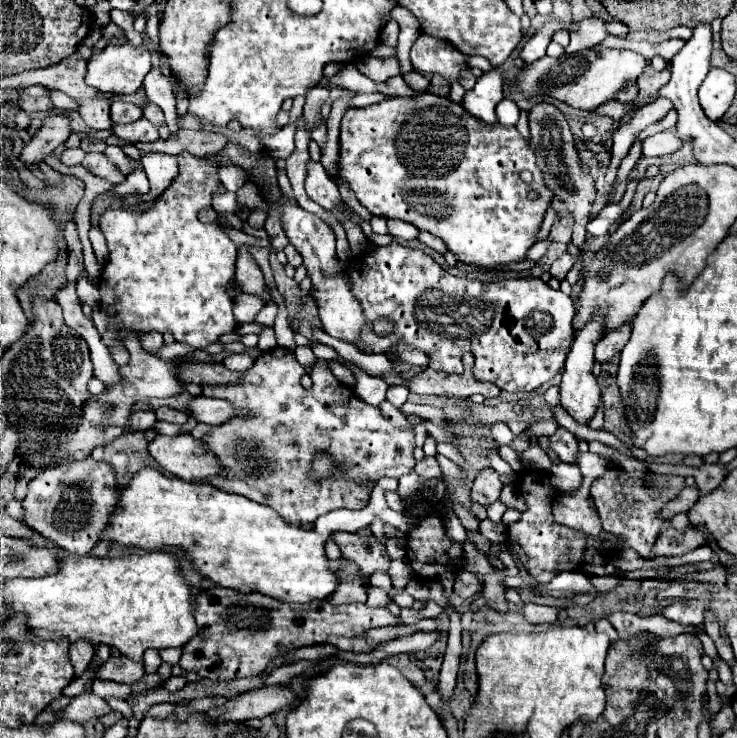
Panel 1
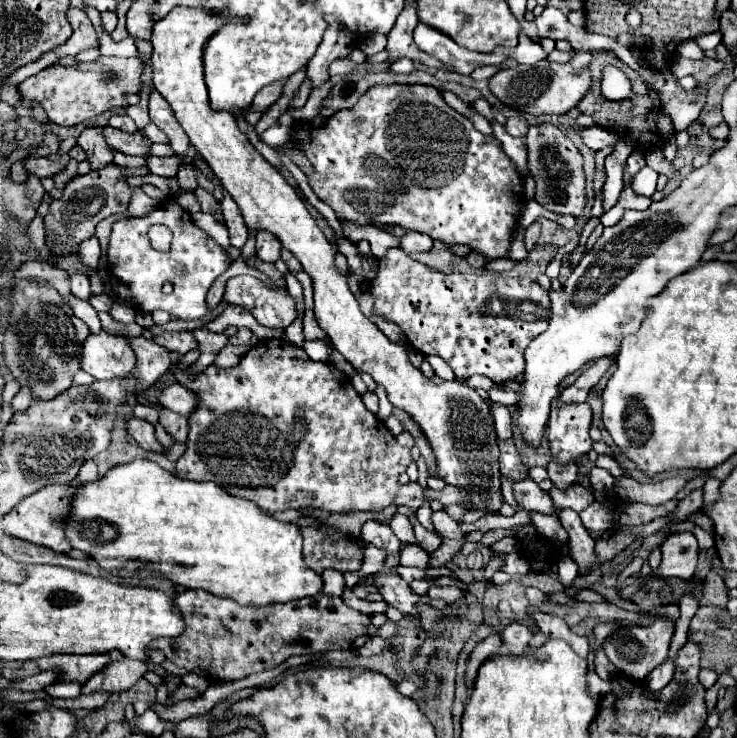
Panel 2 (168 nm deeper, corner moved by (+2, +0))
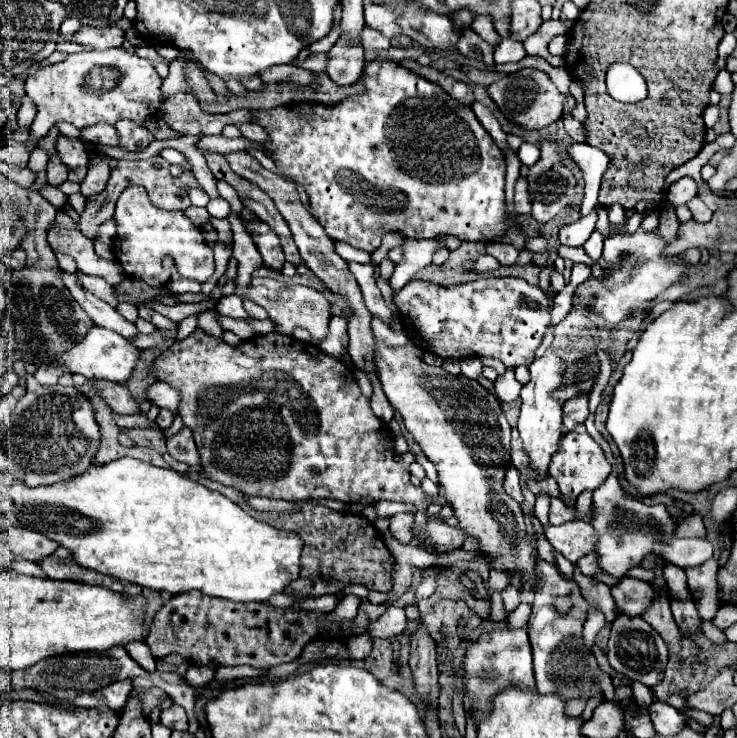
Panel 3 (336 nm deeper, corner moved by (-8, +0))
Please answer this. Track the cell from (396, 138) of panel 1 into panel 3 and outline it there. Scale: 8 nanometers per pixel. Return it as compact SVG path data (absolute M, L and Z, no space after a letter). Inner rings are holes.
M376 56L364 66L362 84L362 94L346 98L336 106L300 102L272 110L254 110L252 116L252 122L260 124L268 134L264 150L272 156L284 178L298 182L306 190L312 216L326 234L334 242L346 242L368 254L380 248L386 232L400 232L412 240L446 234L454 234L466 242L492 242L500 238L506 232L506 162L472 108L450 98L438 84L428 82L386 56ZM420 140L426 142L420 144ZM452 158L456 158L456 162L452 162ZM434 164L438 164L438 170L432 170ZM446 170L450 170L450 174L444 174ZM348 172L364 180L348 180Z

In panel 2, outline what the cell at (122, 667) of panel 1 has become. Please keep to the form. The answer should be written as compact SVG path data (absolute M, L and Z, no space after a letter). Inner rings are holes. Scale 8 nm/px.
M130 658L110 662L100 672L92 674L86 686L82 686L82 694L90 694L96 690L104 690L110 694L124 692L130 686L134 686L146 674L146 670L148 670L146 664L140 664L138 660L130 660Z

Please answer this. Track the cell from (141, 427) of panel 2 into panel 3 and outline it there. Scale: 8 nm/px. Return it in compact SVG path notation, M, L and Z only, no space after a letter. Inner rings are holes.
M92 380L96 392L100 398L118 414L138 414L136 402L128 394L128 388L118 382L108 382L108 380Z

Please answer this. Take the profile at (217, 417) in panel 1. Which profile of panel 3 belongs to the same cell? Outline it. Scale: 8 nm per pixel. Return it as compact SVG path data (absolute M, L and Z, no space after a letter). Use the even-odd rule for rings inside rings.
M154 382L152 386L146 388L146 398L156 404L158 408L168 408L168 410L178 410L178 392L172 390L166 382Z

